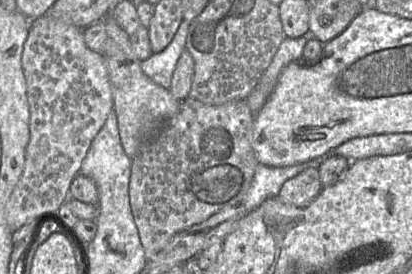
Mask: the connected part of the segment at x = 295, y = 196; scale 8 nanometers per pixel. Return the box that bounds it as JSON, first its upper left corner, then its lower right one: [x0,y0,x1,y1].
[277,167,322,208]

